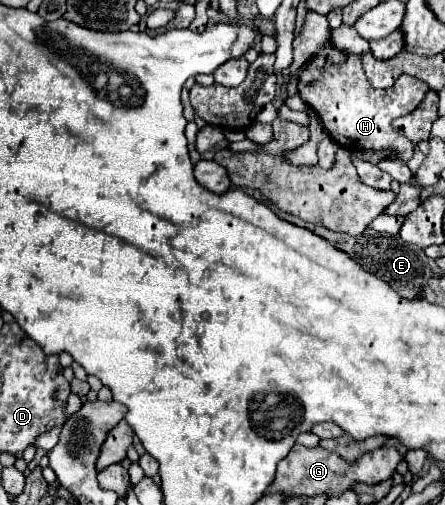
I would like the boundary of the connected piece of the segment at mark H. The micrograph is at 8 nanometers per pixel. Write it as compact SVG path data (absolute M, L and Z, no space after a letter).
M331 43L323 45L299 77L299 95L319 113L327 133L343 149L389 149L403 161L409 161L413 147L401 147L401 133L393 129L393 119L411 113L429 91L427 83L401 75L399 83L385 89L373 89L363 75L361 57L335 49Z

